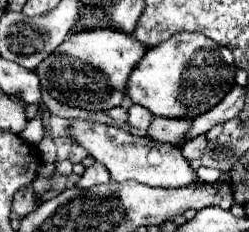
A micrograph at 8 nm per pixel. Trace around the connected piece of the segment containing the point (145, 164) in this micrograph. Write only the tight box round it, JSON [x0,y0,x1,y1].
[70,121,194,189]

